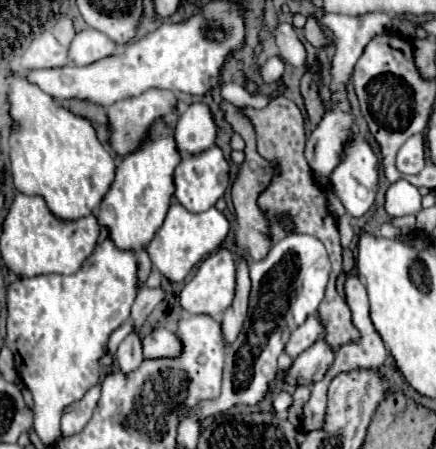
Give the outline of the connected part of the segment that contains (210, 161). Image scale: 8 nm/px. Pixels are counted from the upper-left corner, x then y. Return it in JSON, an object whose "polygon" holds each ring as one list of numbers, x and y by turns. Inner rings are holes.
{"polygon":[[217,145,201,151,201,153,195,153,195,155,183,153,183,159,181,159,179,167,175,169,175,199,189,211,195,211,195,213,207,211,227,191,229,171,231,171,229,163]]}

